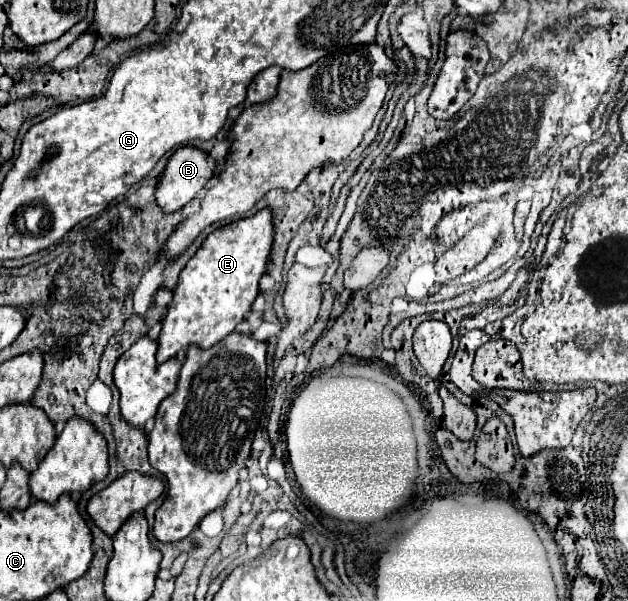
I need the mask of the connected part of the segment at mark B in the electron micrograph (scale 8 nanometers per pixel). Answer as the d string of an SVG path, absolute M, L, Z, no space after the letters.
M190 146L174 150L174 154L168 158L168 164L166 164L158 184L156 184L156 192L154 192L156 204L166 214L182 210L188 202L194 200L194 196L210 182L210 178L214 174L216 174L216 160L212 160L206 152L190 148Z

